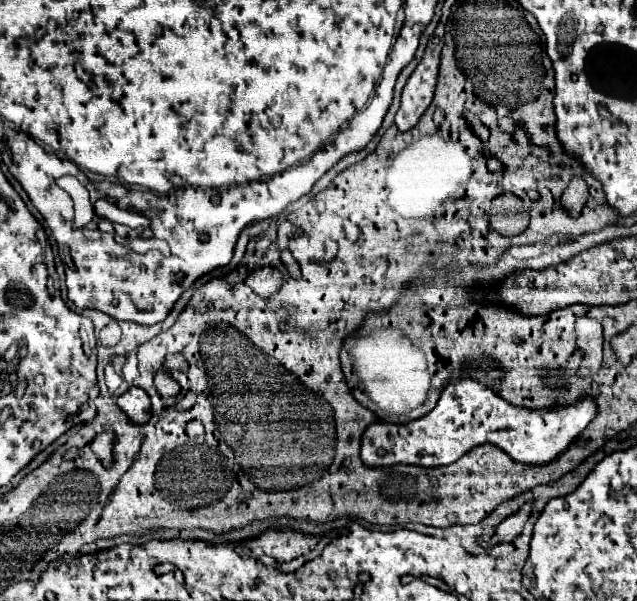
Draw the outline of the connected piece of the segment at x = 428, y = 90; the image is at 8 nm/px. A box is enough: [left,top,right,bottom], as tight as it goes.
[394,32,442,132]

